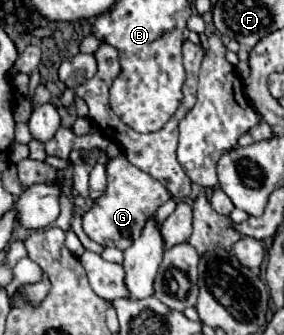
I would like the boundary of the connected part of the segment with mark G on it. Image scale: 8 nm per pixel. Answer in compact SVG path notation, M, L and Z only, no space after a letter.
M121 155L117 159L109 159L105 193L97 197L83 213L83 231L99 245L115 245L123 251L133 243L133 239L139 237L139 231L143 231L147 219L155 213L155 209L171 199L171 195L167 193L169 191L157 179L133 167L127 157Z

